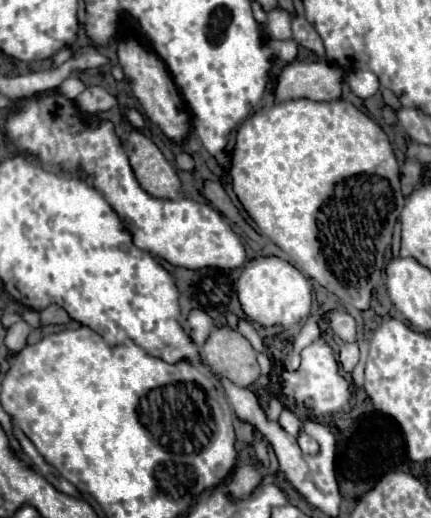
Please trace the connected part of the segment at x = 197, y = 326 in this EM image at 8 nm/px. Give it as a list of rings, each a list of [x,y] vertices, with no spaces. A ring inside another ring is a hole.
[[[193,309],[193,311],[189,313],[189,317],[187,317],[189,337],[191,337],[199,347],[207,341],[209,333],[213,331],[213,327],[215,327],[213,319],[211,319],[205,311],[201,311],[201,309]]]

